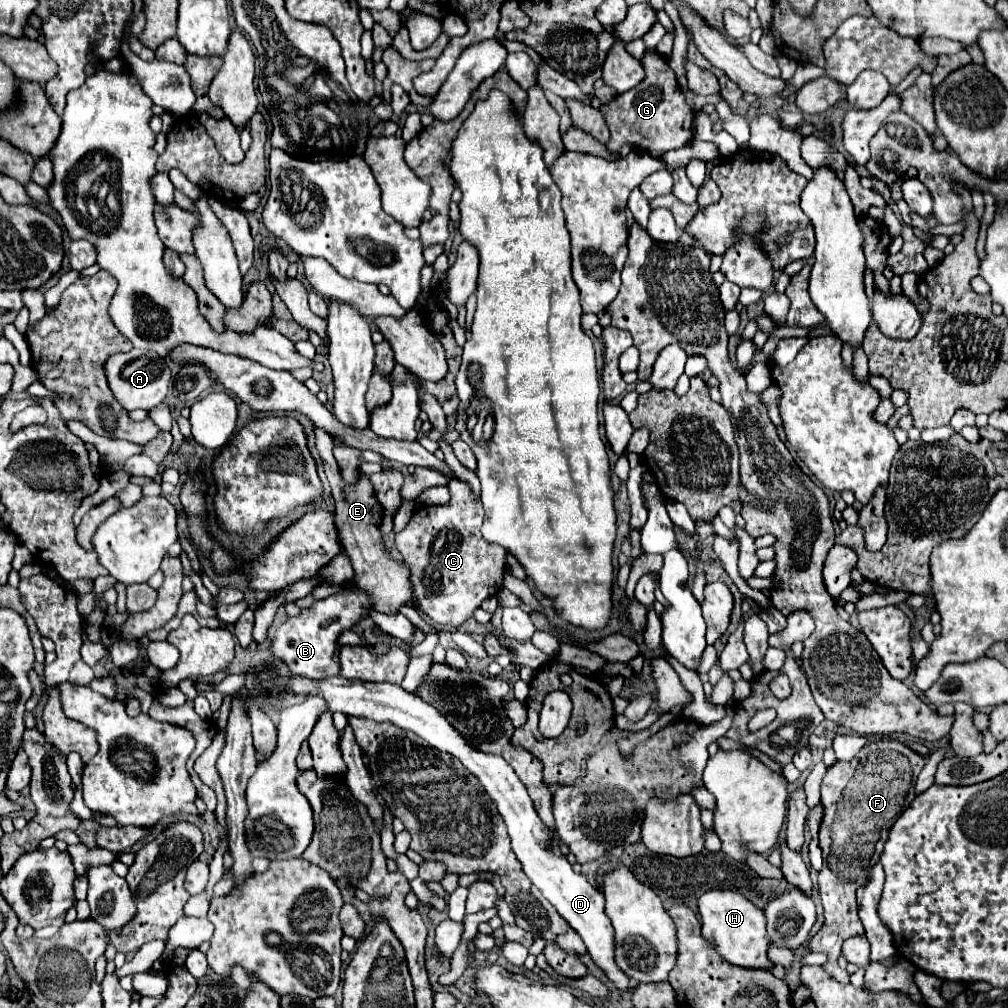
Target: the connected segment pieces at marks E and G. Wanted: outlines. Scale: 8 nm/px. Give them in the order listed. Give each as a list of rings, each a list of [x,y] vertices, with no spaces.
[[[315,427],[313,433],[315,433],[317,451],[323,459],[325,475],[331,483],[331,493],[335,499],[335,523],[339,529],[341,545],[343,545],[343,551],[347,553],[347,557],[351,559],[353,569],[355,569],[355,585],[359,585],[361,589],[365,589],[369,593],[369,597],[375,601],[375,609],[381,613],[395,615],[401,605],[415,605],[409,567],[405,563],[397,563],[385,551],[385,541],[379,531],[379,525],[383,521],[383,507],[375,497],[373,483],[361,471],[359,471],[359,477],[355,479],[353,485],[345,483],[345,479],[341,477],[341,471],[339,471],[339,465],[333,457],[333,437],[319,427]]]
[[[647,49],[641,57],[641,65],[645,69],[645,79],[635,85],[635,89],[617,95],[607,105],[601,105],[601,113],[611,131],[611,139],[607,143],[609,151],[619,151],[623,145],[633,145],[635,149],[657,157],[669,149],[679,149],[693,139],[695,111],[685,103],[685,95],[677,85],[675,73],[663,55],[655,49]]]

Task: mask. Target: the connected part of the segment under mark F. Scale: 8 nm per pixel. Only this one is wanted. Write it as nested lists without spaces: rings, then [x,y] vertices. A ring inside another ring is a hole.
[[[895,741],[895,745],[891,745],[891,757],[887,757],[887,765],[859,765],[859,763],[861,763],[861,753],[851,761],[835,763],[833,767],[827,769],[823,777],[821,803],[825,813],[819,827],[819,841],[821,841],[821,849],[827,865],[823,865],[823,873],[819,873],[819,893],[825,907],[825,923],[821,931],[809,941],[811,951],[829,955],[829,961],[823,965],[823,969],[827,969],[827,973],[831,973],[837,981],[843,981],[843,983],[847,983],[849,977],[837,975],[837,957],[841,953],[841,945],[845,939],[865,933],[861,919],[857,915],[855,891],[859,889],[859,885],[863,885],[871,865],[879,861],[879,855],[885,847],[891,825],[907,809],[909,795],[915,787],[915,779],[919,771],[925,765],[925,759],[915,751],[911,751],[909,747]],[[857,765],[859,765],[859,773],[855,773]],[[849,781],[851,785],[859,785],[859,789],[845,789]],[[835,809],[837,809],[837,817],[835,817]]]

